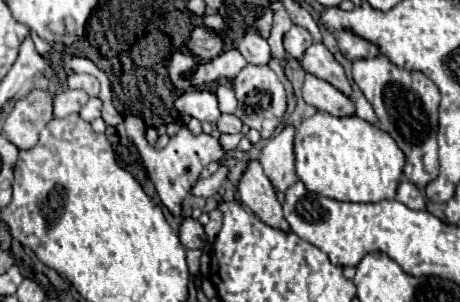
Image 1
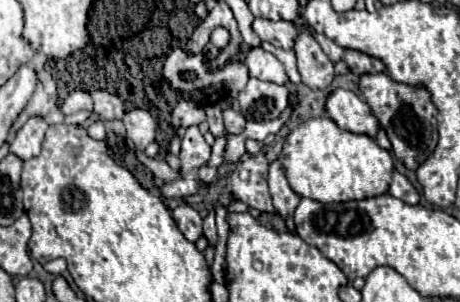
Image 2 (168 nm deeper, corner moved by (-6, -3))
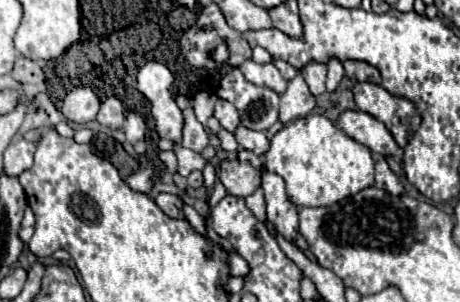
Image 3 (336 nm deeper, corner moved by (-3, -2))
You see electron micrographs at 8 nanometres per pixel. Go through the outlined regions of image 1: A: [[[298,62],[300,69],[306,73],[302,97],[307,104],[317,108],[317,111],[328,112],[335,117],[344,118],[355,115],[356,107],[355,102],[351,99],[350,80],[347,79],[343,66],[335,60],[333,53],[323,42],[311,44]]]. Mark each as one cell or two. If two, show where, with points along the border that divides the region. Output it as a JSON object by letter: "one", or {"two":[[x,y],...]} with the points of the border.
{"A":{"two":[[306,74],[312,73],[350,96]]}}

